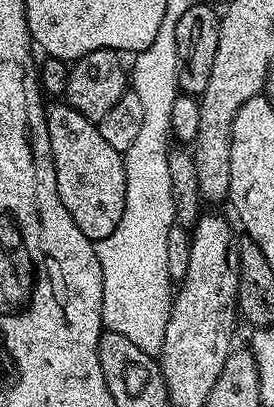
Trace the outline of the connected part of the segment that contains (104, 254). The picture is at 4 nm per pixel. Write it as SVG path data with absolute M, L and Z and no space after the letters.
M166 30L153 37L153 45L134 56L135 64L129 67L129 87L135 91L142 102L142 126L133 145L121 155L125 165L125 209L117 229L109 237L95 243L95 252L101 261L103 274L103 326L121 337L129 337L141 353L155 357L163 348L165 325L169 321L173 298L173 280L169 275L168 250L169 231L176 224L172 182L169 177L168 155L173 148L171 118L167 115L169 94L167 95L167 67L169 71L169 35Z

